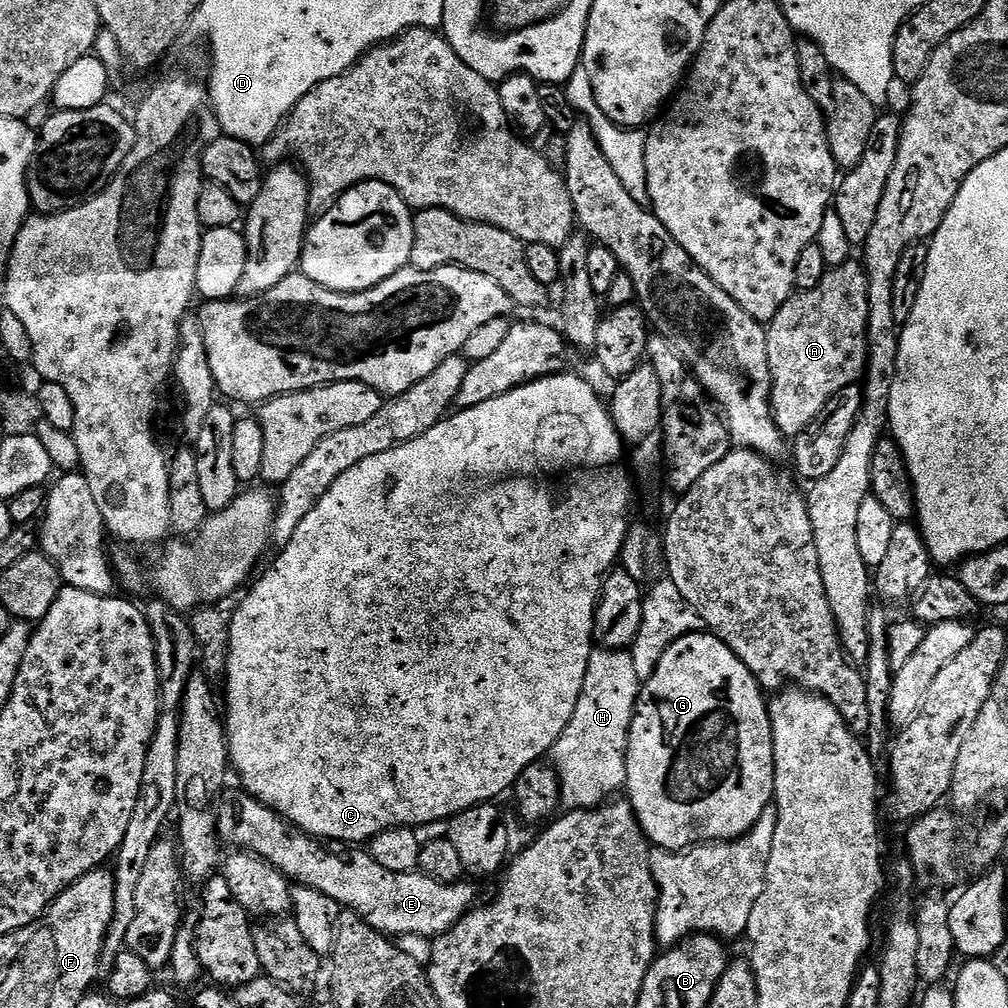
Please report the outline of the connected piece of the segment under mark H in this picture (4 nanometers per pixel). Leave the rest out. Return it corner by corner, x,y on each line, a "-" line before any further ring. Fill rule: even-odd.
597,647
586,666
586,680
582,682
582,694
578,694
578,706
562,730
558,742
550,753
550,763
560,779
560,799
568,810
599,808
601,804
611,801
616,791
626,785
626,750
630,722
636,713
636,700
640,697
642,681
634,670
634,658
631,651
615,652
609,648

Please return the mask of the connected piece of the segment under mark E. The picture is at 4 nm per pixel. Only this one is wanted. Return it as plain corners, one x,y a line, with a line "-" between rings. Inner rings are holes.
245,795
243,799
244,809
236,804
219,805
218,831
221,841
228,843
229,840
233,849
247,850
270,862
293,885
310,886
310,890
318,890
326,894
326,898
334,898
341,909
363,916
374,931
383,932
389,938
441,936
467,912
471,912
477,903
476,888
468,884
472,882
443,884
419,870
386,870
386,866
378,863
371,851
363,847
347,848
321,842
298,826
289,824
283,815
277,814
262,801
250,795

